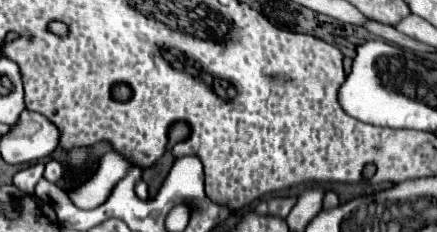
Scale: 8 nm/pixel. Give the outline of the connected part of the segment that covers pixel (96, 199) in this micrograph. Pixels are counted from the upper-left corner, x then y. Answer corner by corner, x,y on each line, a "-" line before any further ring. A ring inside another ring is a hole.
114,150
106,152
100,158
100,164
98,164
94,176
90,176
76,190
70,190
70,200
82,210
98,208
100,204
104,204
108,200
116,182
120,182
132,166
134,164
126,156
122,156

